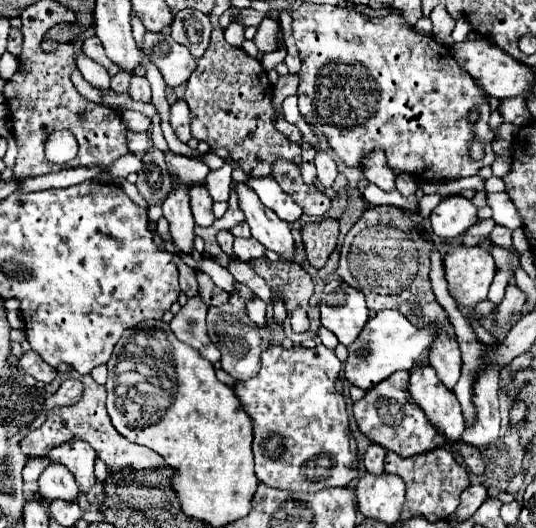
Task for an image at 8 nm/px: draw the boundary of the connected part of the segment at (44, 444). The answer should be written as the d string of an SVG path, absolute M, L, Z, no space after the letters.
M82 375L80 381L86 387L82 399L76 405L52 409L48 413L44 425L40 429L32 431L28 437L22 439L22 443L20 443L22 453L26 457L46 457L56 445L62 445L64 441L70 441L72 437L80 437L80 439L88 441L94 447L96 455L108 465L110 471L120 471L120 469L156 469L156 467L164 465L164 459L158 453L150 451L148 447L130 443L126 437L122 437L112 427L110 417L106 413L106 405L104 405L106 403L106 389L104 389L104 385L98 385L90 375Z

